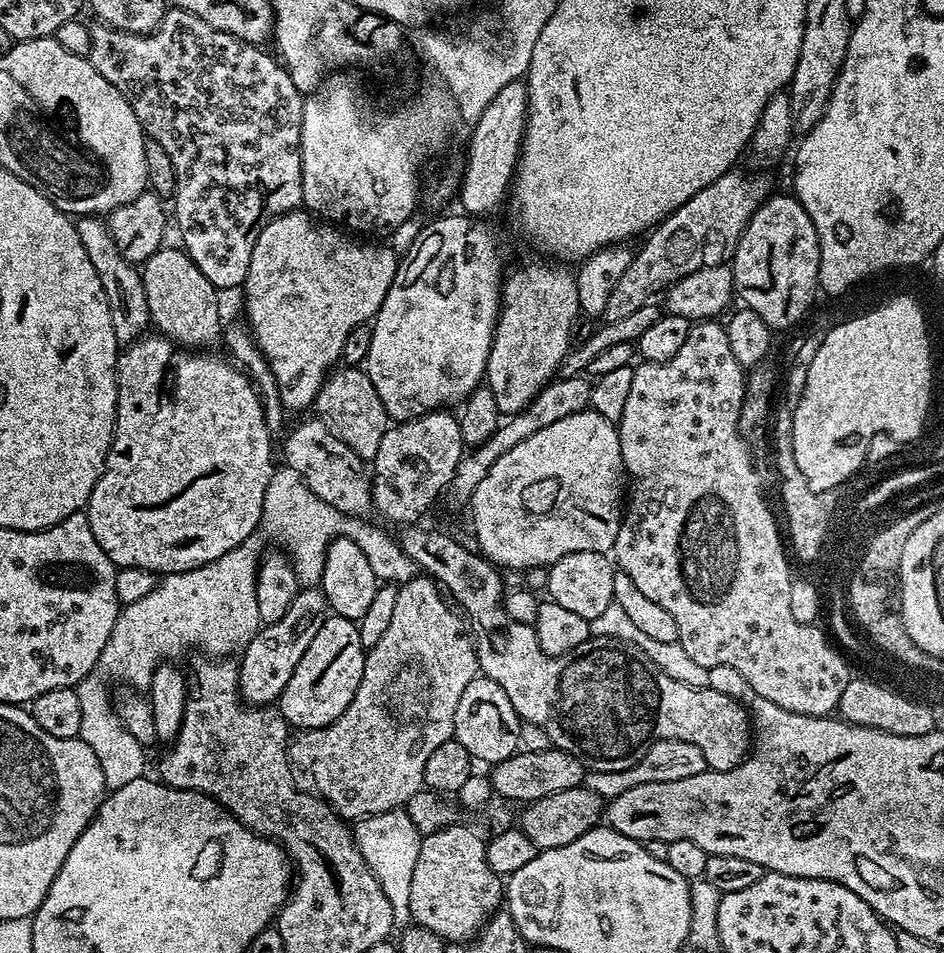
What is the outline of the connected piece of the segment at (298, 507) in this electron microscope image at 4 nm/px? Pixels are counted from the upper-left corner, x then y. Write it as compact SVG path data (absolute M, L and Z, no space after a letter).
M277 467L266 486L266 498L262 498L258 534L246 538L246 542L206 566L165 575L150 590L150 594L146 594L146 598L138 598L138 602L121 607L114 622L114 630L110 632L110 638L106 638L106 646L102 646L95 678L85 680L76 688L78 702L82 702L79 739L84 740L86 746L94 750L94 754L98 754L102 778L106 778L109 790L126 786L145 775L146 748L139 744L131 730L120 720L113 697L110 692L108 696L108 688L100 680L117 676L124 686L148 686L152 683L156 667L175 661L175 656L183 652L195 650L212 658L232 658L243 653L244 647L262 627L258 618L256 569L258 557L265 551L264 540L273 540L276 543L274 545L282 546L304 586L319 585L326 562L326 550L330 542L340 536L350 538L359 546L362 554L366 554L370 566L374 566L377 581L399 586L415 578L418 574L416 563L402 551L399 543L393 537L391 540L382 529L371 528L364 523L368 522L355 516L343 516L334 510L334 506L330 506L330 502L322 502L322 498L318 498L318 494L306 486L294 469Z

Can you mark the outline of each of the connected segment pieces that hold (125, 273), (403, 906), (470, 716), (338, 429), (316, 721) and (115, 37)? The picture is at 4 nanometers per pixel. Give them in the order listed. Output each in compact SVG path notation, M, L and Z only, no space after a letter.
M81 216L75 221L75 225L82 246L86 246L86 255L90 257L90 263L94 265L98 278L102 278L102 290L106 290L106 302L110 306L110 322L114 322L116 343L120 346L132 344L150 328L146 290L142 286L140 268L122 258L107 223L100 216Z
M395 808L382 814L364 816L351 825L351 830L358 854L362 854L374 878L378 878L378 886L382 886L382 894L386 894L390 910L394 910L394 922L397 926L411 925L410 881L414 879L414 866L418 862L418 850L422 839L418 830L414 828L414 823L404 808Z
M478 674L466 686L458 702L457 713L454 714L453 739L466 748L473 761L495 766L515 755L519 749L520 723L521 718L502 686L488 676Z
M340 366L333 369L319 388L314 410L327 428L336 437L342 438L342 442L350 446L359 457L366 462L375 459L378 445L382 442L382 434L389 427L390 417L382 406L367 371L356 366Z
M335 614L325 618L322 630L314 634L314 642L310 642L306 654L302 654L302 662L294 666L294 674L280 695L278 707L289 725L296 730L307 730L333 724L346 706L350 706L362 682L365 655L357 621Z
M169 7L164 13L163 24L159 24L152 32L127 32L111 28L109 24L103 22L96 22L96 25L93 23L89 27L88 33L90 34L90 50L87 57L94 66L94 70L98 70L98 74L102 74L102 78L106 78L106 82L110 82L110 86L114 86L121 94L128 97L138 122L144 128L145 137L158 142L158 146L162 146L162 150L166 150L166 154L170 154L170 162L174 162L174 170L176 171L174 224L175 227L176 224L180 227L181 241L179 240L179 243L194 262L194 266L198 266L198 270L202 270L202 274L206 274L206 278L210 278L210 282L215 288L218 290L225 290L224 288L239 289L250 270L250 254L254 250L254 242L258 242L258 234L262 234L264 227L274 218L301 207L302 158L300 157L300 139L302 138L302 114L304 113L305 97L294 86L288 69L275 55L272 55L273 57L267 56L263 52L265 50L263 47L248 44L236 36L215 29L214 26L204 22L202 18L198 18L197 14L192 14L188 10Z

